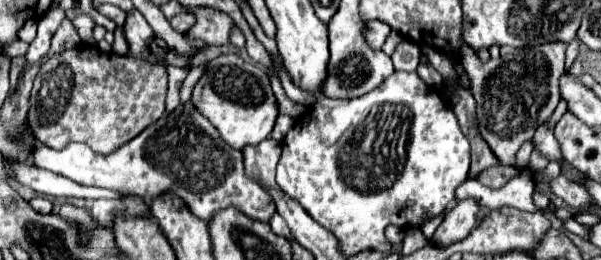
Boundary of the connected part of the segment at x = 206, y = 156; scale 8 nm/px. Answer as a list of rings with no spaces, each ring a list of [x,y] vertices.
[[[190,102],[164,114],[158,122],[150,124],[142,134],[112,154],[96,154],[82,144],[70,144],[64,150],[52,150],[38,144],[32,156],[36,166],[66,176],[78,184],[136,194],[146,202],[166,190],[174,190],[190,210],[206,222],[216,210],[228,206],[234,206],[262,222],[268,222],[276,212],[270,194],[266,194],[258,182],[244,176],[242,152],[226,146],[226,142],[220,144],[220,136],[214,126],[210,126],[210,122],[206,122]]]

